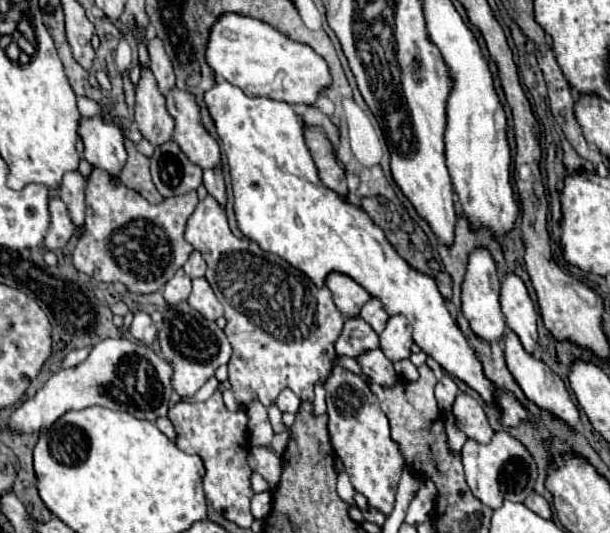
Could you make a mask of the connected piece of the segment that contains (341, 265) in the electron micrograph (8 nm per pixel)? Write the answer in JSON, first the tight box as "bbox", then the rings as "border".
{"bbox":[205,76,539,428],"border":[[[217,76],[215,86],[205,92],[205,104],[225,144],[237,226],[249,240],[255,240],[265,252],[285,258],[319,288],[333,270],[351,276],[371,296],[383,302],[389,316],[401,314],[409,320],[415,344],[437,360],[447,374],[473,388],[485,404],[497,404],[497,416],[503,426],[521,426],[527,422],[531,428],[539,428],[537,416],[529,412],[513,392],[501,392],[501,388],[493,388],[493,384],[485,380],[481,360],[451,318],[435,280],[413,270],[361,208],[351,206],[333,190],[325,190],[305,146],[303,124],[291,104],[265,96],[247,96],[221,76]]]}

